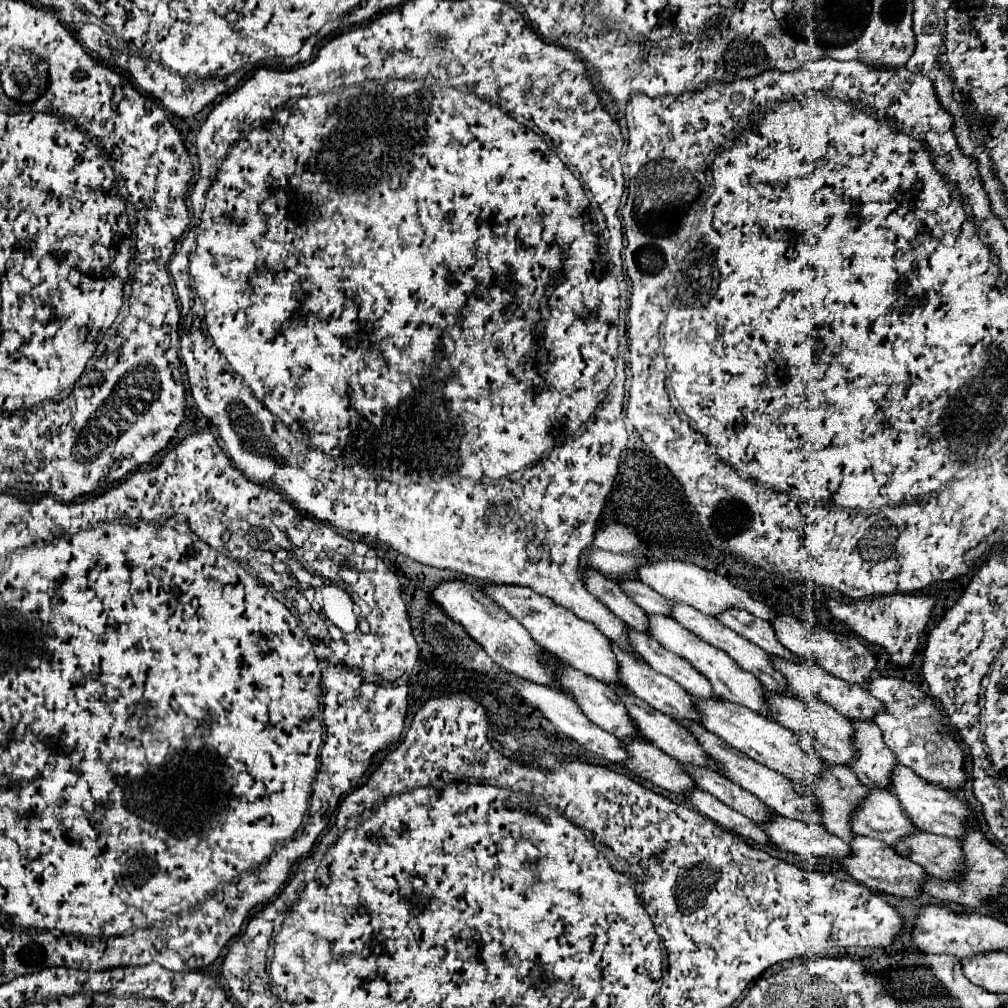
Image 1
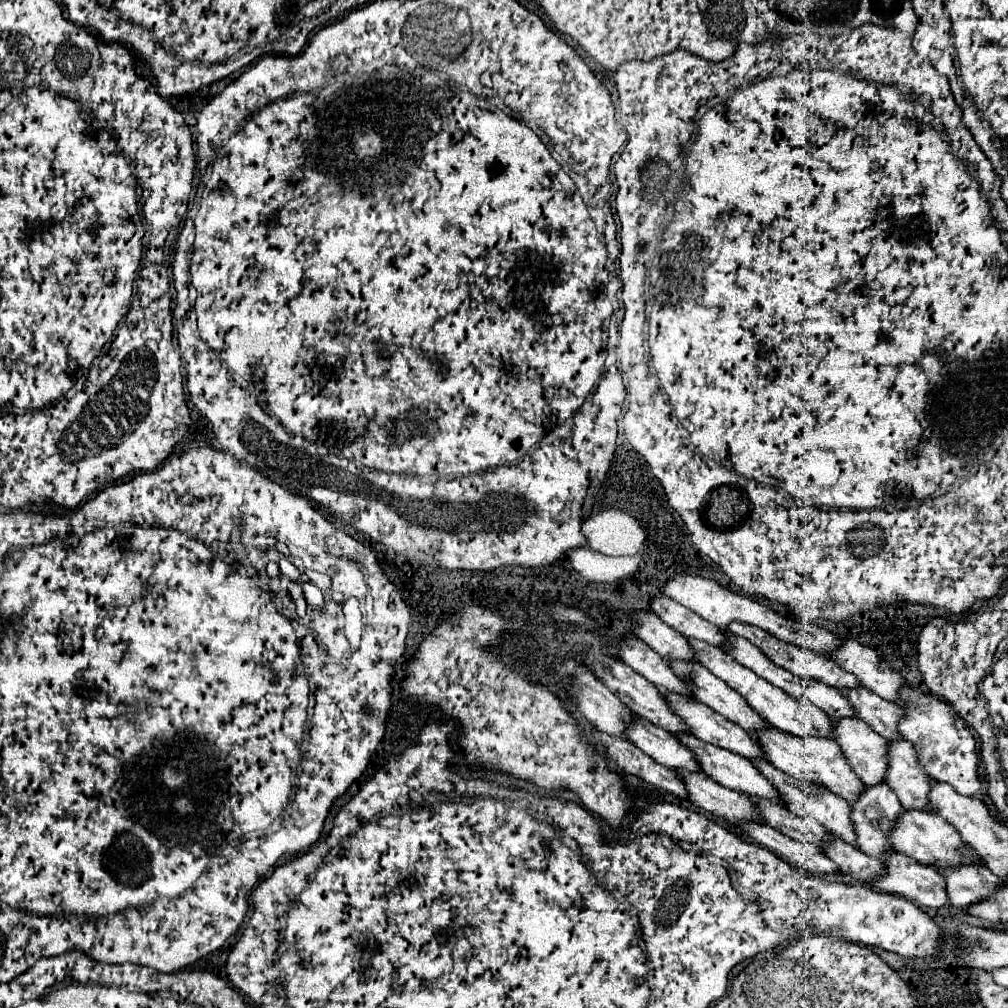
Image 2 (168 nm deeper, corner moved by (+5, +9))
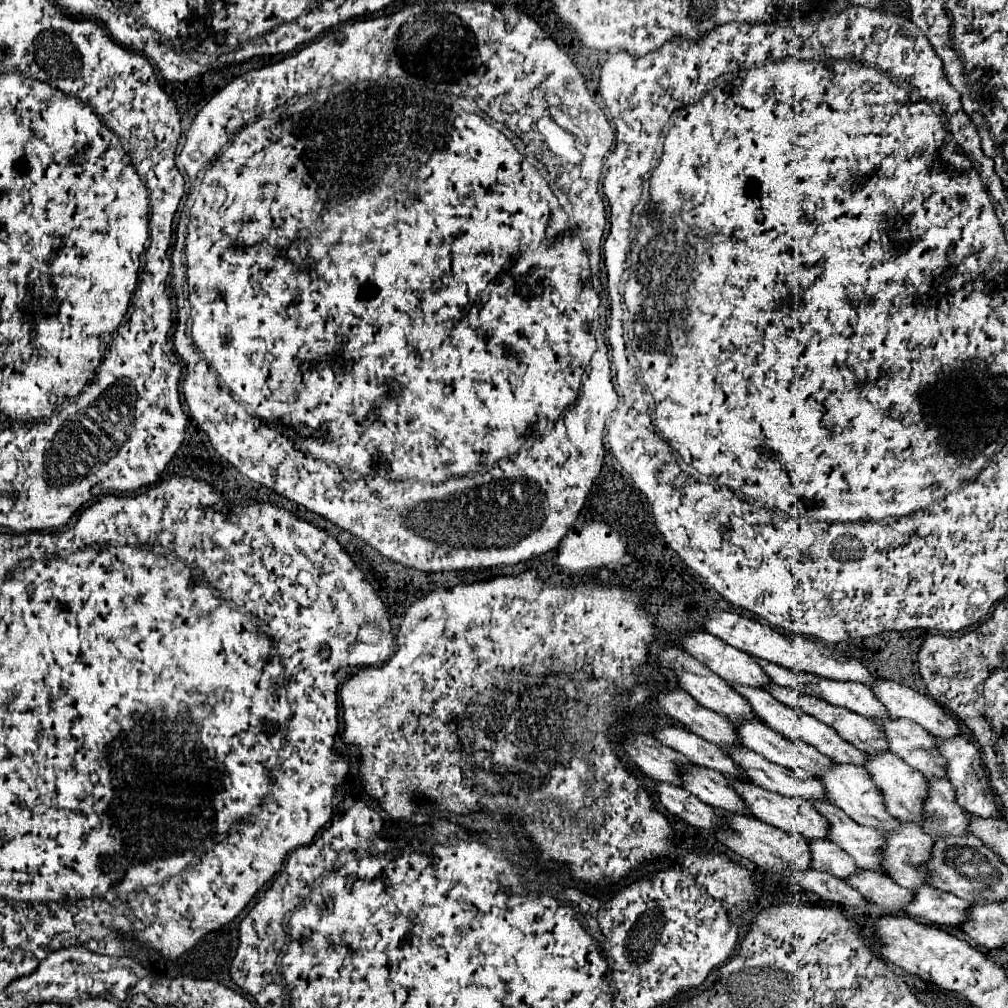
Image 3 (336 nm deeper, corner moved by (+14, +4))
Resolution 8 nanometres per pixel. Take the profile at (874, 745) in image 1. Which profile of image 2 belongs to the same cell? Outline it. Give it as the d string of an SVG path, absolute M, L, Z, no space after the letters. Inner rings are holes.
M897 738L887 742L887 770L883 780L903 806L927 810L929 776L915 762L915 748L909 740Z

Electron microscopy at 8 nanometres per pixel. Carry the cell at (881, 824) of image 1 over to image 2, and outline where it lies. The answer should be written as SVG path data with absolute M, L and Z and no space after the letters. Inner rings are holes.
M925 810L901 812L887 834L887 842L901 854L911 854L911 858L929 866L955 866L959 862L967 862L967 858L979 858L969 846L963 846L963 842L959 842L959 834L955 834L949 822L943 822L943 818L937 818Z

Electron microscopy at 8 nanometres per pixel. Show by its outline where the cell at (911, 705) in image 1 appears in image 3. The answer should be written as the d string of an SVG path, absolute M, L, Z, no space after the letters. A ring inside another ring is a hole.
M958 735L954 739L940 741L938 747L942 751L942 757L948 761L948 779L950 779L950 783L954 783L956 801L960 803L960 807L972 815L978 815L978 817L986 817L986 819L1000 817L1002 811L998 807L996 793L992 793L992 789L990 789L988 773L986 773L986 767L982 763L980 751L970 741L966 741L962 735Z

